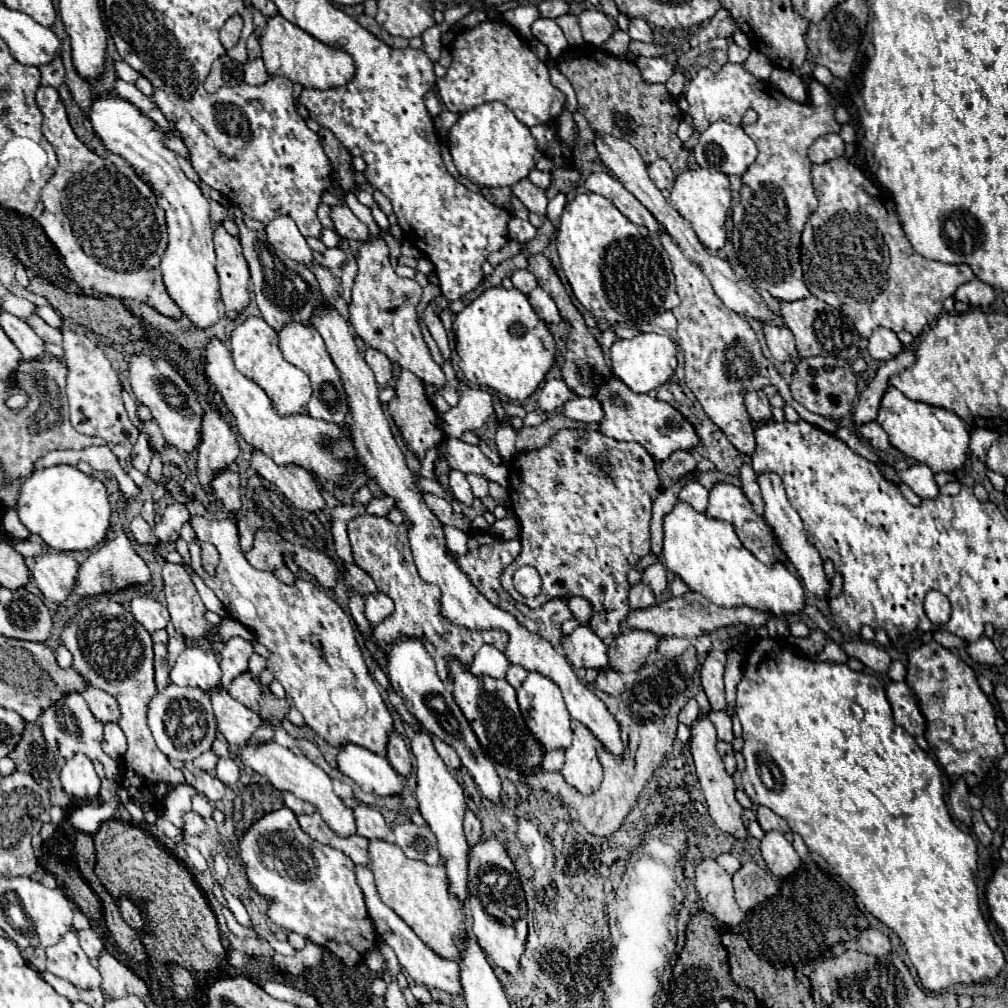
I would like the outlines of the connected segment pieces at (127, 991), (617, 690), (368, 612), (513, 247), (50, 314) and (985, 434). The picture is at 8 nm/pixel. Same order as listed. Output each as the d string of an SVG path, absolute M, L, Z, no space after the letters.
M101 951L99 955L99 971L103 977L101 989L109 999L117 999L123 995L137 995L145 1003L151 999L149 989L143 979L139 979L129 967L119 963L115 957L111 957L107 951Z
M607 667L605 671L599 671L599 677L595 679L595 685L609 695L621 695L625 691L623 675L613 667Z
M377 591L365 597L365 617L373 627L385 621L393 611L395 611L395 605L387 593Z
M510 240L508 242L508 244L506 245L506 247L504 247L503 249L493 252L489 255L489 257L487 257L487 260L489 263L493 263L491 264L493 267L496 267L497 265L496 262L503 262L515 255L517 255L517 253L520 253L523 249L524 249L524 243L519 243L513 240Z
M39 307L37 309L37 315L47 323L47 325L51 325L51 327L55 327L55 329L61 329L61 317L59 317L59 313L53 309L53 307Z
M975 429L971 433L971 453L975 453L979 459L985 459L985 453L989 449L989 445L997 439L997 431L991 429Z

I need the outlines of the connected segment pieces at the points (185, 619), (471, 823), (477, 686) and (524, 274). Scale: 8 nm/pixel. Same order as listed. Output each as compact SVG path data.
M165 563L165 601L171 613L171 621L185 639L203 639L213 625L205 621L205 605L183 565Z
M467 809L463 825L465 825L465 837L467 837L469 845L475 845L481 839L481 821L477 819L477 815L471 809Z
M449 659L451 677L453 677L453 697L461 707L465 719L469 721L473 733L477 735L483 751L499 765L509 767L511 771L519 771L521 775L529 775L531 771L541 767L545 757L543 745L529 731L517 703L515 689L507 683L507 679L493 677L475 677L461 663Z
M513 271L511 281L513 281L513 285L515 285L521 293L525 293L525 295L527 295L533 287L537 287L537 279L535 279L535 275L533 275L531 271Z

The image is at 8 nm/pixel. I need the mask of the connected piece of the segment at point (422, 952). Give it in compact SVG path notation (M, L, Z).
M355 867L355 873L357 873L357 883L361 885L363 893L365 893L365 901L367 901L367 907L369 907L369 913L371 913L371 919L377 927L377 933L385 939L385 943L395 951L399 963L403 965L403 969L411 975L411 979L417 983L417 985L425 985L425 987L435 987L435 989L441 989L445 993L451 993L451 995L459 995L461 993L461 983L459 983L459 965L455 959L443 959L441 955L437 955L433 949L429 949L415 933L413 929L393 911L389 909L381 899L379 899L379 893L375 889L375 883L373 883L373 875L367 867Z

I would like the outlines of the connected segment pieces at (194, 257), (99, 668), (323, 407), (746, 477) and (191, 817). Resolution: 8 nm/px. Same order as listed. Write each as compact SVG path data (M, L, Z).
M105 95L93 101L89 123L107 151L123 157L133 169L141 169L149 175L157 203L167 217L169 245L161 261L165 289L191 325L197 329L209 329L221 319L221 313L217 307L219 275L215 271L213 225L209 221L207 199L199 191L197 183L185 177L177 155L165 147L165 135L153 129L153 121L145 117L133 103L121 99L119 95Z
M99 597L89 601L83 609L79 609L75 615L67 619L59 639L61 645L67 647L73 655L73 669L89 685L103 689L105 693L115 697L119 705L121 717L117 725L121 727L129 743L129 749L123 757L125 779L129 781L129 787L125 789L125 793L123 789L119 791L121 803L133 801L137 807L155 807L171 789L185 783L185 777L157 749L147 727L149 695L157 691L153 679L153 641L149 631L121 603Z
M289 321L283 325L281 331L277 331L279 335L279 349L283 353L283 357L297 365L299 369L303 369L309 379L311 379L311 387L313 387L313 395L311 395L311 401L307 403L307 411L311 417L315 419L323 419L323 421L331 421L331 423L337 423L337 425L345 425L345 417L347 417L347 397L345 397L345 391L343 391L343 383L341 383L341 377L339 377L339 371L333 363L333 359L329 357L327 349L325 349L325 343L321 339L321 335L317 333L317 329L311 325L311 323L303 323L303 321Z
M745 463L745 465L741 467L741 489L743 489L743 493L747 495L747 499L751 501L755 513L763 517L763 513L765 513L765 503L763 503L763 497L761 497L761 489L759 489L757 477L755 477L755 473L753 473L753 469L751 469L749 463Z
M189 811L187 813L187 817L185 817L185 827L183 827L183 831L185 833L191 833L191 835L199 835L201 831L203 831L203 819L197 815L197 813L193 813L193 811Z

